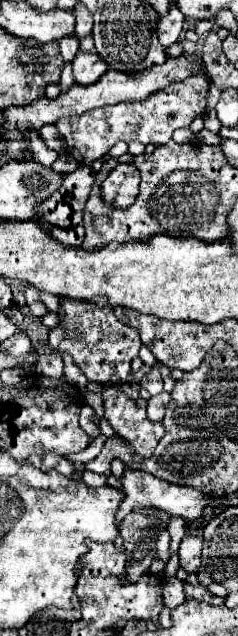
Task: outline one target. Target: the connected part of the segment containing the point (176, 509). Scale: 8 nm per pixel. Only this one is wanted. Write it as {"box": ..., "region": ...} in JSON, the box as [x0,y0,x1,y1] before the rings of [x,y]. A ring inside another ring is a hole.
{"box":[116,468,210,527],"region":[[[126,468],[122,478],[120,478],[120,484],[122,484],[122,490],[126,494],[126,500],[122,502],[122,506],[116,513],[116,525],[119,527],[122,520],[127,514],[132,512],[132,508],[136,506],[152,506],[152,508],[160,508],[164,512],[170,512],[170,514],[176,514],[176,516],[182,516],[186,518],[188,522],[200,518],[202,510],[210,504],[210,500],[206,498],[204,492],[200,490],[194,490],[194,488],[186,488],[186,486],[176,486],[176,484],[170,484],[170,482],[164,482],[148,472],[140,472],[140,470],[132,470],[132,468]]]}

